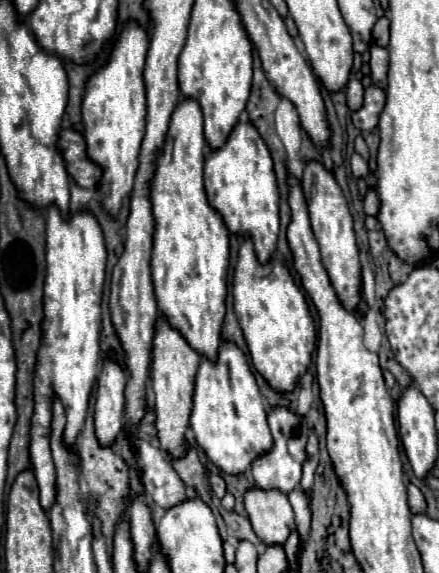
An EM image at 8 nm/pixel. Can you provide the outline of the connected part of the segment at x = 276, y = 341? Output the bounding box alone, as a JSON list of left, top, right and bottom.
[233,238,317,392]

